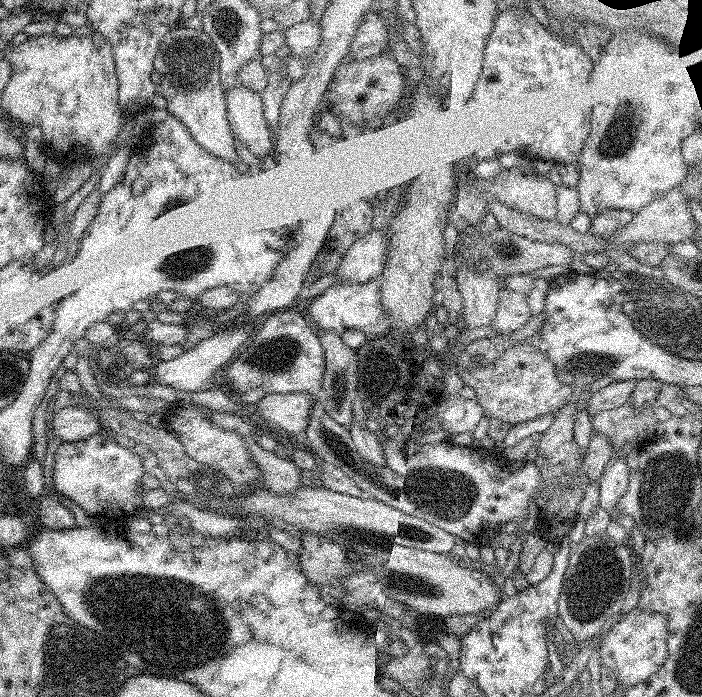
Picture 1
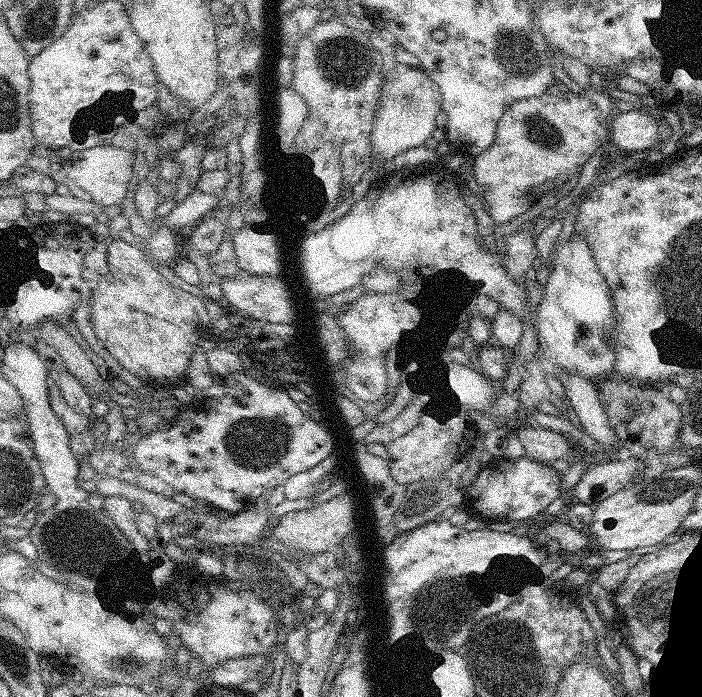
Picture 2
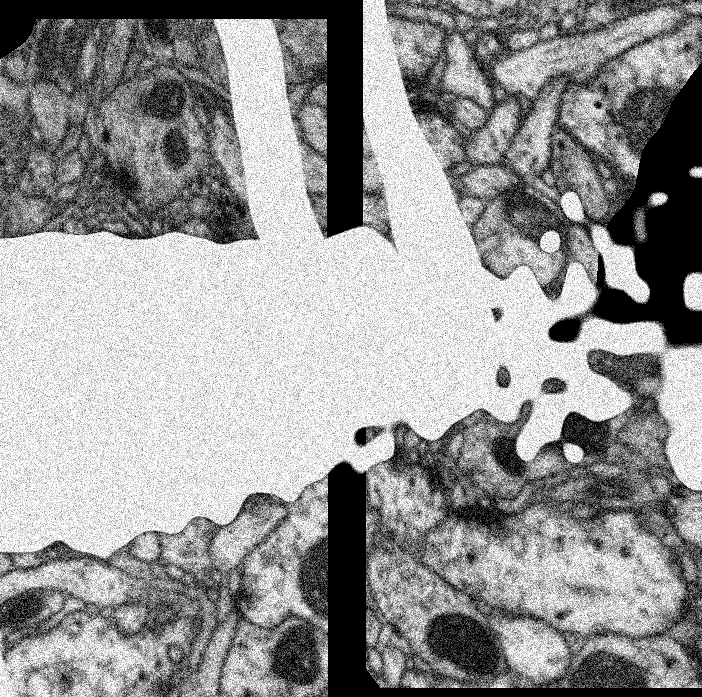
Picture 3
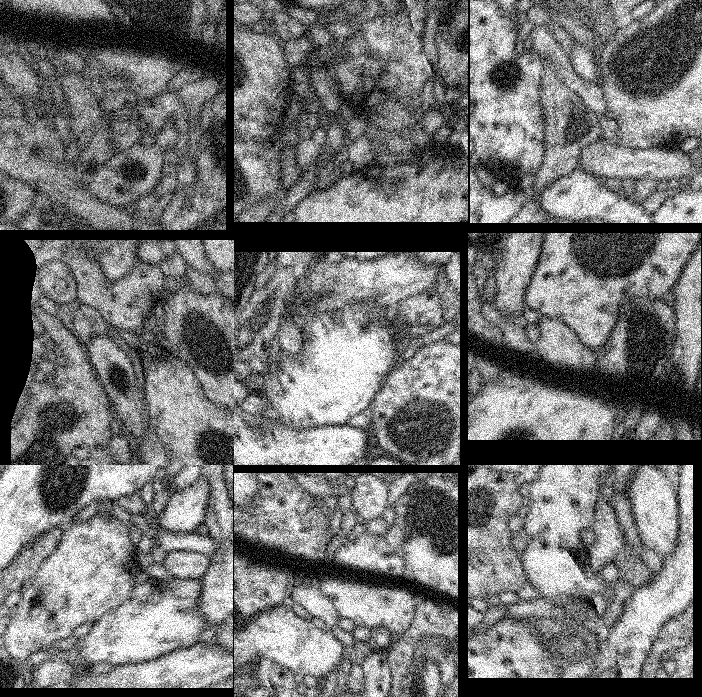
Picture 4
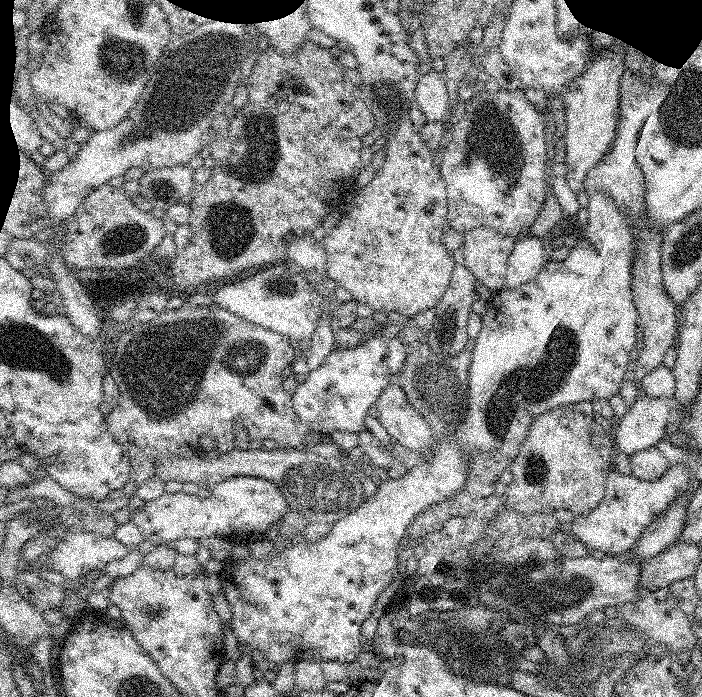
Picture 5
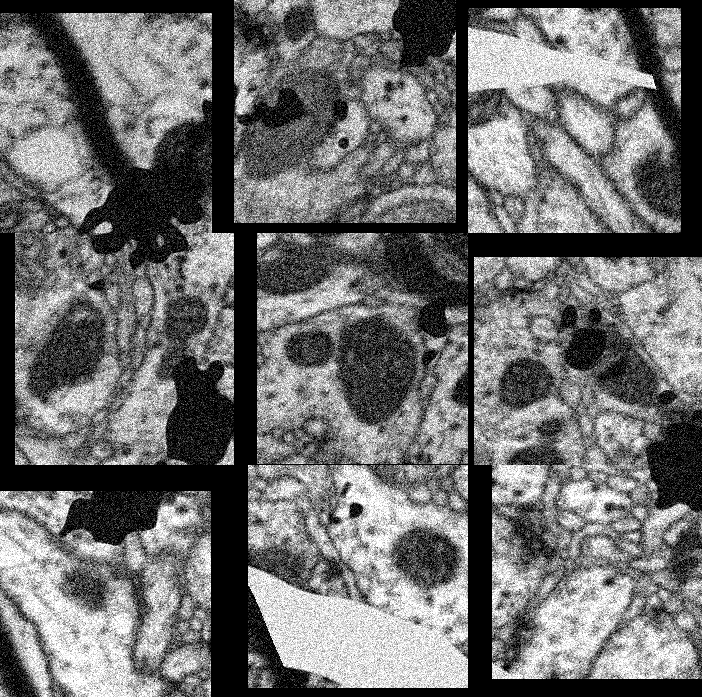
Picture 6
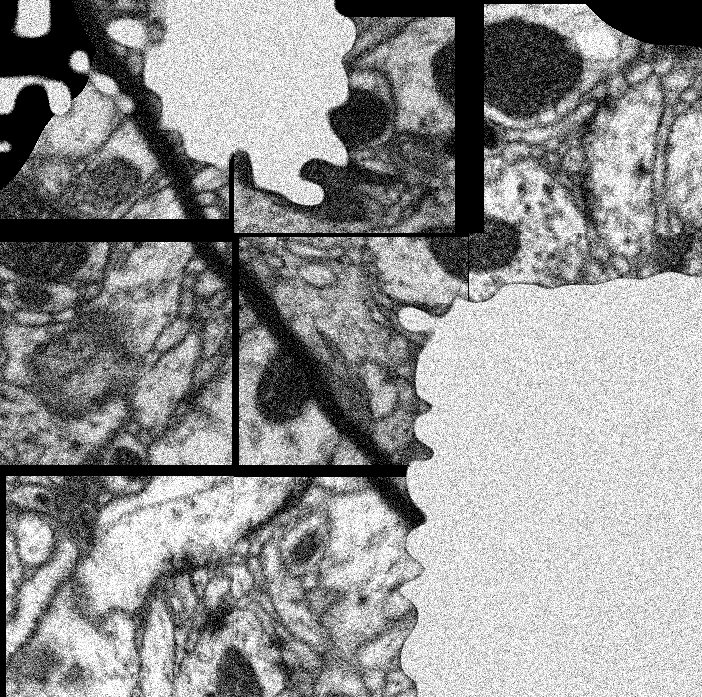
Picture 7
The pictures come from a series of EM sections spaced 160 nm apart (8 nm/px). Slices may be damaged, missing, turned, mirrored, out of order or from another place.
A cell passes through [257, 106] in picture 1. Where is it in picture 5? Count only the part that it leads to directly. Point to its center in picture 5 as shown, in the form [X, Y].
[487, 251]

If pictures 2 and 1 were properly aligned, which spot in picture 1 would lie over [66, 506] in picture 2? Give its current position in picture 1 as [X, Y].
[604, 536]

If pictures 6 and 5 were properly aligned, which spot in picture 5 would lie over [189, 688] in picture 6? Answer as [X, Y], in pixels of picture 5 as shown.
[563, 244]

